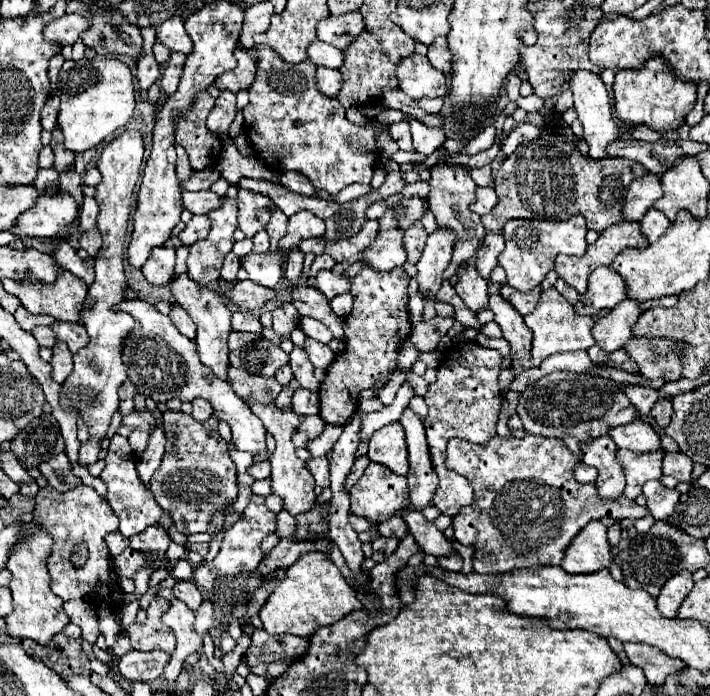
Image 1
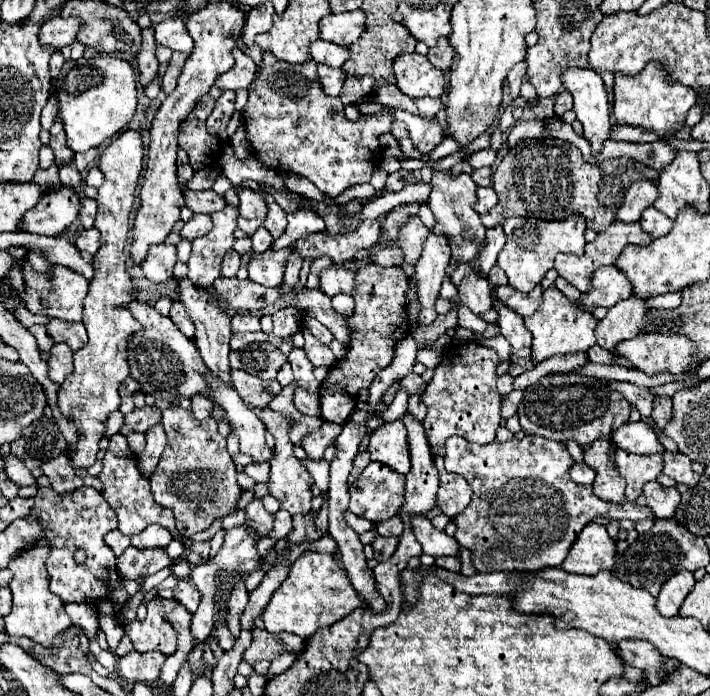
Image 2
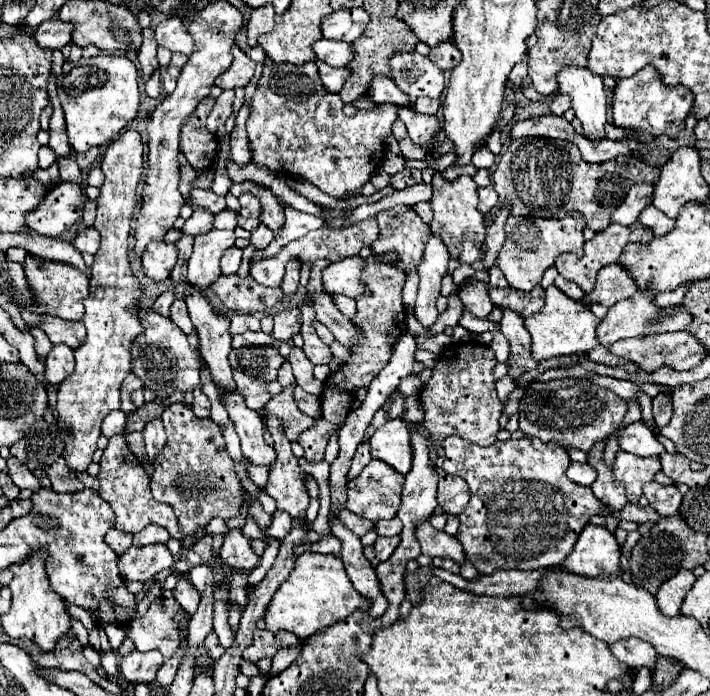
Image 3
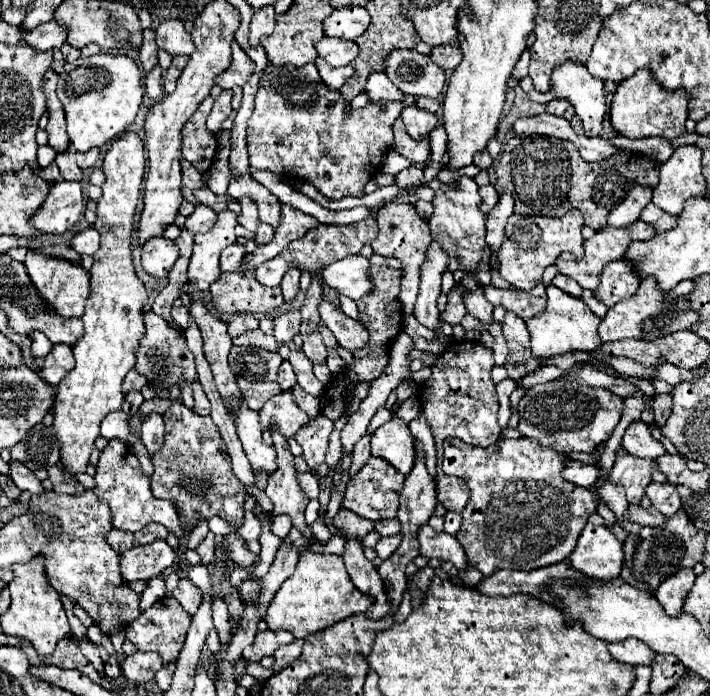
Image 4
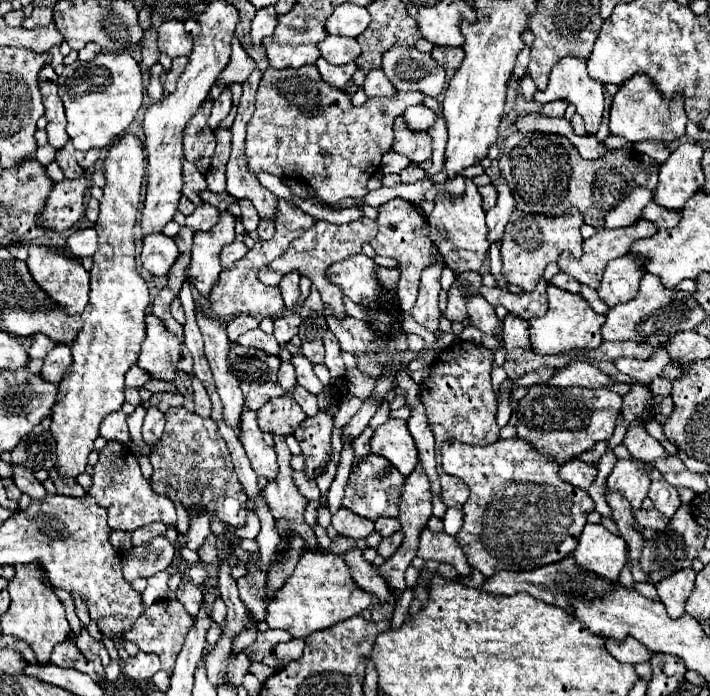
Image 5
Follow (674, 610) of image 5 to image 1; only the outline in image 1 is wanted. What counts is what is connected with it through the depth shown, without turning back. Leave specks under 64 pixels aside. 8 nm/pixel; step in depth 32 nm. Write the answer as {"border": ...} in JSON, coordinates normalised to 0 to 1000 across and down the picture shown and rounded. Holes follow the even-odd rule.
{"border":[[[955,822],[952,828],[946,828],[930,848],[930,856],[924,859],[927,865],[927,876],[938,885],[938,888],[949,888],[961,862],[969,856],[969,851],[975,848],[977,833],[972,822]]]}

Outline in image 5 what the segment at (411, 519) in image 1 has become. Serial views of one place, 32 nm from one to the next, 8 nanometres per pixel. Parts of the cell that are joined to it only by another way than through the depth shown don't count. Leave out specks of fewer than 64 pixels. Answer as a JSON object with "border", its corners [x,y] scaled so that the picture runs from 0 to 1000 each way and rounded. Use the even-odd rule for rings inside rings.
{"border":[[[597,759],[592,764],[589,799],[597,805],[631,807],[645,819],[645,825],[662,825],[662,819],[665,819],[656,807],[656,799],[654,799],[648,782],[642,779],[642,773],[628,764],[608,764],[608,761]]]}

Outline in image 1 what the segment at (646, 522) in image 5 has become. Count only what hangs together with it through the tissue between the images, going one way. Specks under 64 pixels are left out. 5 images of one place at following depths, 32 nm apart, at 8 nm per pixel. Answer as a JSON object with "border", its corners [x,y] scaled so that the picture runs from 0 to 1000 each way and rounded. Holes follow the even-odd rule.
{"border":[[[741,624],[738,629],[724,626],[696,626],[682,638],[662,638],[654,632],[631,635],[631,672],[656,684],[668,701],[668,721],[639,744],[639,773],[668,790],[665,813],[673,825],[707,825],[718,822],[718,816],[744,816],[763,810],[789,810],[794,802],[794,790],[800,779],[831,750],[851,741],[868,747],[896,747],[913,739],[913,730],[899,727],[893,718],[882,713],[870,713],[865,718],[848,716],[839,704],[839,695],[817,695],[808,687],[808,672],[814,667],[814,655],[808,655],[800,641],[786,629],[766,629]]]}

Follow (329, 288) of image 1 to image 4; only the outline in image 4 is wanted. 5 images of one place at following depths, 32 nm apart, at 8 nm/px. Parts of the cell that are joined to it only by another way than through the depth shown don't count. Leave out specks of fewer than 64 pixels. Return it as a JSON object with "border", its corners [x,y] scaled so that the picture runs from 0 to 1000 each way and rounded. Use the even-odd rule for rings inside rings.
{"border":[[[501,365],[462,379],[454,388],[454,399],[462,414],[470,414],[473,420],[504,434],[515,420],[524,417],[524,408],[518,402],[518,385],[518,371]]]}

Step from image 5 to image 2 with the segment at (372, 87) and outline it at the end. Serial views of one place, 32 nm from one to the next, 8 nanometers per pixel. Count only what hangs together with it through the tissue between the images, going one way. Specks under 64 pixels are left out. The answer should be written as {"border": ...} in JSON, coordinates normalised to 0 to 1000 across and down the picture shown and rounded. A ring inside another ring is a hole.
{"border":[[[538,121],[538,124],[530,129],[527,147],[538,149],[538,152],[546,152],[546,155],[563,155],[563,158],[572,158],[572,161],[577,161],[577,164],[594,167],[594,164],[589,161],[589,155],[586,155],[586,147],[583,147],[577,138],[569,138],[561,124]]]}

